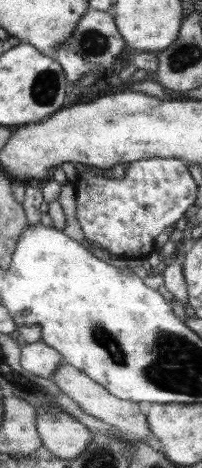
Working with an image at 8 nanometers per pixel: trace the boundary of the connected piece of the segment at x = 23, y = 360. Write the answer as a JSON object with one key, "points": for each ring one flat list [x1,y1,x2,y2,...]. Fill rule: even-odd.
{"points":[[42,341,21,347,20,365,27,372,41,378,52,378,64,359,58,351]]}

